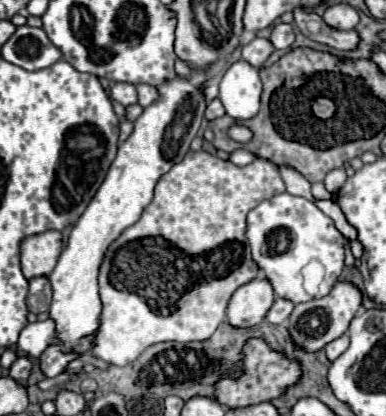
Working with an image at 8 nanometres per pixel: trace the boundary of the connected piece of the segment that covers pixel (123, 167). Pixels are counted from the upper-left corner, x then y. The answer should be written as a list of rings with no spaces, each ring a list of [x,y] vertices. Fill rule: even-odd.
[[[175,76],[173,80],[157,86],[157,92],[159,98],[151,106],[147,106],[143,114],[133,122],[133,134],[119,146],[103,184],[73,226],[67,248],[59,256],[59,262],[49,276],[53,286],[49,318],[55,322],[57,338],[61,340],[61,344],[51,344],[39,356],[39,368],[47,378],[59,376],[67,370],[69,362],[81,358],[81,354],[93,348],[101,318],[101,298],[97,286],[101,260],[109,244],[125,228],[139,220],[141,212],[153,198],[157,180],[165,172],[169,172],[173,164],[185,158],[185,154],[191,150],[191,140],[201,128],[207,100],[199,84],[193,84],[189,78]],[[65,348],[69,348],[69,352]]]

